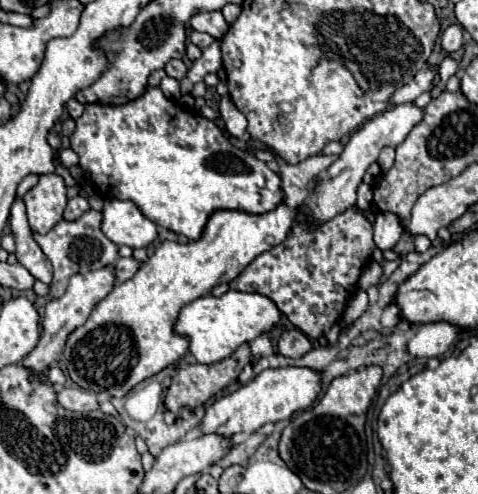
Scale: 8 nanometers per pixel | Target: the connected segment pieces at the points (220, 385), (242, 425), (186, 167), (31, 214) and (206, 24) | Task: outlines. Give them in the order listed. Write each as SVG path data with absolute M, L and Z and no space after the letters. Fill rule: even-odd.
M243 344L239 346L229 358L221 360L221 362L215 362L211 366L205 366L205 364L183 364L177 374L173 376L169 388L167 388L167 394L165 394L165 400L163 400L163 406L165 410L171 410L171 412L179 412L181 406L193 410L195 406L199 404L205 404L211 396L215 396L217 392L221 392L227 384L231 384L233 380L237 380L239 372L243 370L243 366L247 366L251 362L251 352L249 352L249 344Z
M287 366L287 368L273 368L263 370L255 376L249 384L241 386L233 394L221 396L207 408L207 414L201 422L201 432L217 432L221 436L235 436L239 432L253 434L267 422L279 422L291 418L297 410L309 408L321 392L321 372L303 368L303 366Z
M147 88L137 100L121 106L89 104L75 122L77 126L71 134L71 148L77 152L79 166L87 172L99 196L131 200L151 222L173 230L175 234L183 234L189 240L197 240L201 236L213 210L229 208L263 214L273 210L283 198L281 178L277 172L269 170L265 162L257 160L249 152L233 146L215 122L181 108L181 104L167 98L161 88Z
M43 174L27 194L27 220L33 232L49 232L67 206L67 186L57 174Z
M201 12L201 14L195 14L189 20L189 24L191 24L193 30L207 32L207 34L211 34L217 40L229 30L229 24L225 22L225 18L223 18L221 12Z

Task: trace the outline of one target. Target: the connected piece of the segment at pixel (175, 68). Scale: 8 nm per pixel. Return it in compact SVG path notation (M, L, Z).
M169 60L169 64L165 64L165 72L167 76L181 80L187 74L187 66L183 64L183 60Z

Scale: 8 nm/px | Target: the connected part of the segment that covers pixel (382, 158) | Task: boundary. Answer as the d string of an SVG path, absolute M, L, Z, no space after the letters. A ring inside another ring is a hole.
M383 148L383 150L381 150L377 164L381 166L383 172L387 172L387 170L393 166L393 158L395 158L395 150L393 150L393 148Z

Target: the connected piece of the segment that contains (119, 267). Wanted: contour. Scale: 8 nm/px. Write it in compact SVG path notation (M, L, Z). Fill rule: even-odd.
M119 258L113 266L113 272L115 272L115 282L125 282L129 280L137 270L139 270L141 262L137 262L135 258Z

